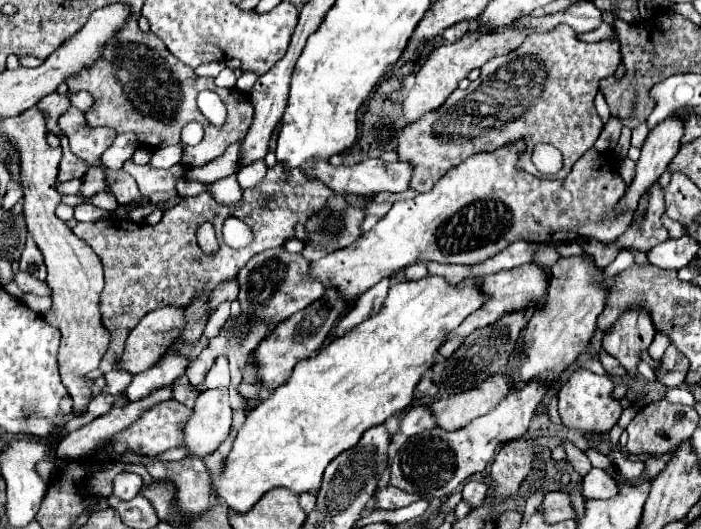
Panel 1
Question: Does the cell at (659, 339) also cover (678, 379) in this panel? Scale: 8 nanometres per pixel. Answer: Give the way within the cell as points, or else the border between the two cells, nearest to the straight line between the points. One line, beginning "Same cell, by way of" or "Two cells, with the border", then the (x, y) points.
Two cells, with the border (659, 361), (660, 359), (662, 359), (662, 355), (666, 353), (666, 349), (668, 349), (668, 347), (672, 344)

